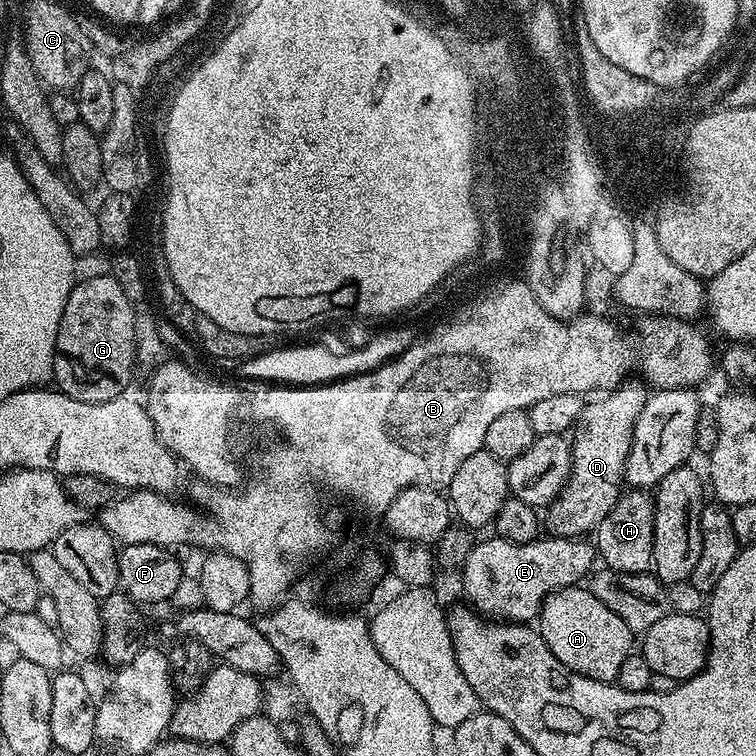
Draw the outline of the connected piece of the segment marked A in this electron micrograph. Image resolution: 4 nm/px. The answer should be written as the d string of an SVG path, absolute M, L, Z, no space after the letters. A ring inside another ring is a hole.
M573 586L552 592L540 607L538 631L546 646L572 672L595 680L615 681L622 662L633 655L634 634L614 610L598 602L587 587Z

